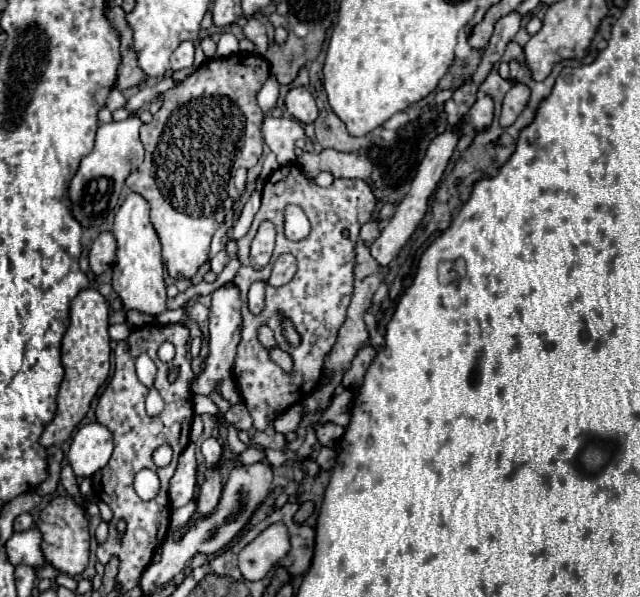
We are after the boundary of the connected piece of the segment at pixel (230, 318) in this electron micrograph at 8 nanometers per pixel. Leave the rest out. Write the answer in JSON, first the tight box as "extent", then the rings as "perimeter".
{"extent":[191,281,241,395],"perimeter":[[[229,281],[213,291],[213,301],[209,309],[209,357],[205,371],[195,379],[195,383],[191,383],[193,393],[207,395],[219,385],[221,379],[231,377],[239,339],[241,339],[241,293],[239,287],[233,281]]]}

